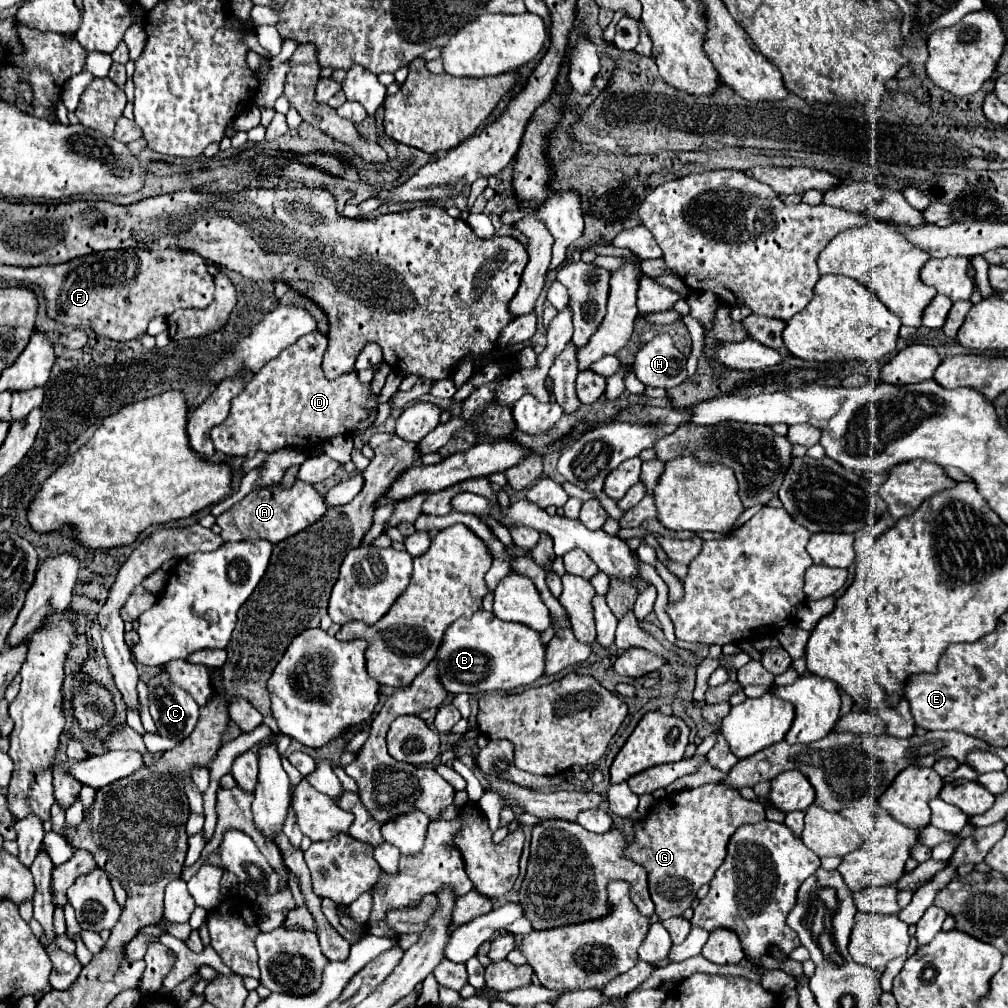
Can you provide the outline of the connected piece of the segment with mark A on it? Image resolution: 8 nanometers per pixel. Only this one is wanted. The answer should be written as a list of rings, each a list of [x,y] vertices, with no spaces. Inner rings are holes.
[[[296,480],[296,484],[288,490],[284,490],[280,484],[274,484],[274,486],[248,494],[242,502],[234,504],[230,510],[220,514],[216,524],[222,528],[224,542],[262,538],[262,540],[270,540],[272,544],[278,544],[284,538],[290,538],[306,530],[316,520],[320,520],[324,514],[326,514],[326,504],[324,504],[322,494],[318,494],[312,484]]]

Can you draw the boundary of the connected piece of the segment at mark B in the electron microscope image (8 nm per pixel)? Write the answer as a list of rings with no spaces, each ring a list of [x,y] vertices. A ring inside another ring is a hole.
[[[478,610],[472,618],[460,618],[450,624],[444,632],[444,640],[436,652],[438,656],[438,678],[448,694],[476,694],[476,692],[498,692],[514,690],[520,686],[530,686],[544,674],[544,654],[546,648],[540,642],[540,634],[524,624],[502,622],[492,612]]]

